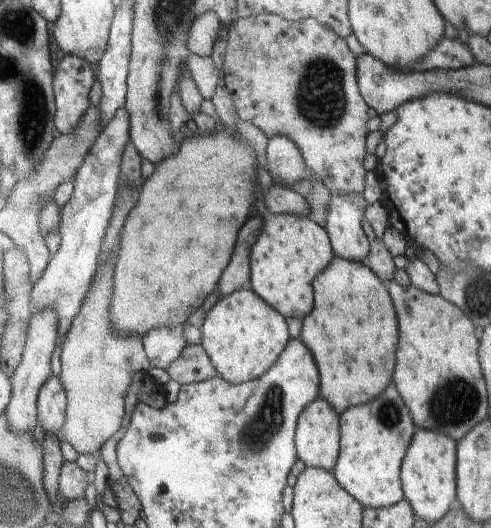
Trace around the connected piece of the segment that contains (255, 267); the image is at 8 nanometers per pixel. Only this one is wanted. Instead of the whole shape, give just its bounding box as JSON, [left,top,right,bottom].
[249,213,334,319]

